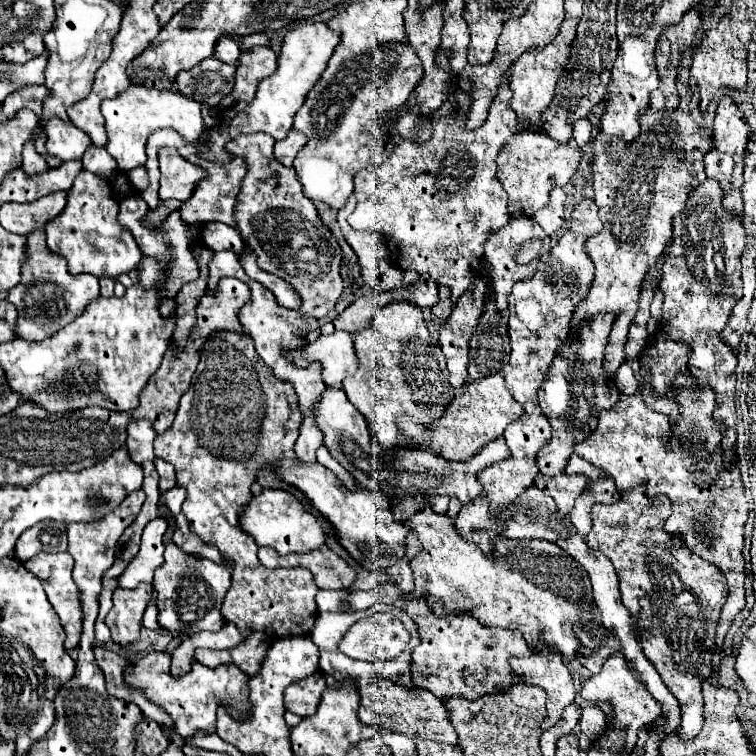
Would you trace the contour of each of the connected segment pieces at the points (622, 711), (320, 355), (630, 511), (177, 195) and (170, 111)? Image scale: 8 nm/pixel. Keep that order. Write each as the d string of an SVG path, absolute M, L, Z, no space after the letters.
M623 653L609 655L609 659L601 667L601 673L589 677L583 683L581 697L589 699L593 703L609 703L613 707L613 715L607 721L609 727L625 731L627 737L629 735L637 735L641 729L645 729L645 725L653 723L659 717L659 713L661 713L661 705L649 695L649 691L641 685L641 681L637 681L637 677L633 677L629 673L629 667L625 665Z
M345 331L321 335L315 343L309 343L303 349L303 357L309 361L321 361L325 385L337 385L357 371L357 353L353 349L353 339Z
M645 487L621 491L619 503L593 505L593 529L587 537L587 545L611 559L619 575L621 601L633 615L639 611L639 597L649 593L653 625L639 637L641 647L645 657L659 671L667 689L679 701L681 737L691 739L703 727L701 681L713 673L711 659L715 653L715 629L727 597L727 581L715 565L703 561L681 541L669 537L663 529L669 515L671 501L665 495L649 499Z
M173 149L159 151L159 169L161 169L161 181L159 181L161 199L186 201L189 199L193 187L197 185L197 181L205 177L205 171L201 167L189 163Z
M133 87L121 93L119 97L105 99L101 103L101 113L105 118L105 131L109 133L109 143L105 143L107 153L117 161L119 169L131 171L133 167L145 165L147 155L147 139L157 129L173 129L181 135L181 139L191 145L195 143L201 133L205 131L201 105L187 97L177 97L173 91L159 91L159 89L145 89Z

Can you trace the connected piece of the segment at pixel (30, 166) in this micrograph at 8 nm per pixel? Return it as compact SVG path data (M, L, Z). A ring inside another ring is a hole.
M29 139L29 143L25 143L25 149L23 149L23 169L25 169L25 175L29 175L29 177L41 175L41 173L49 171L49 165L47 165L45 157L35 151L35 141L33 139Z

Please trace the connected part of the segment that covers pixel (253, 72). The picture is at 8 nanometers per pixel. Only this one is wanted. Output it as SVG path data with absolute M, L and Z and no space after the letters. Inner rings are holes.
M253 47L241 53L237 61L235 83L233 83L235 115L241 107L253 101L259 81L271 77L275 69L277 69L277 55L271 51L271 47Z

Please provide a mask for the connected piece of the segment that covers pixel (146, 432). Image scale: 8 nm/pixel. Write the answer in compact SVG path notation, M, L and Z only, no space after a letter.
M142 419L129 423L127 426L126 447L135 463L155 461L153 439L155 439L155 431L149 420Z

